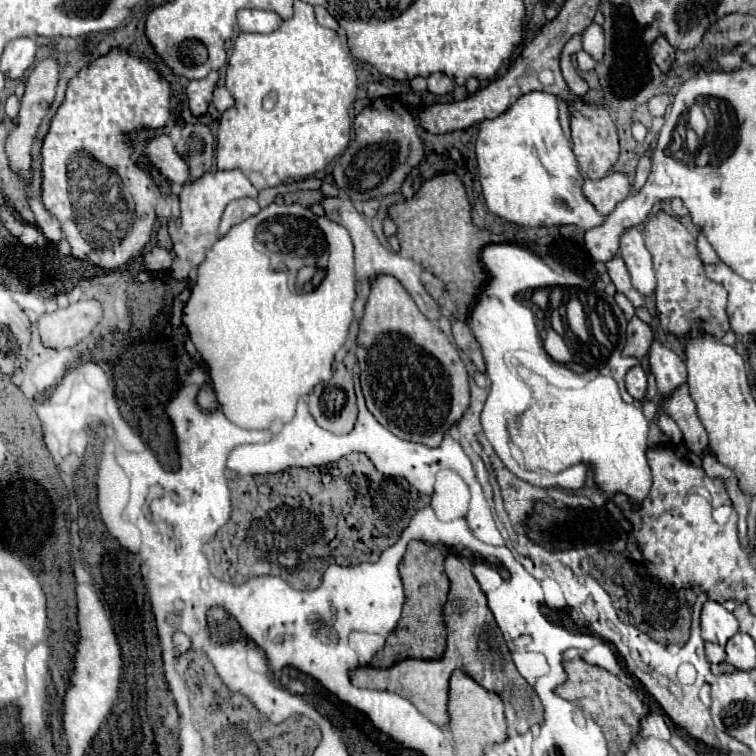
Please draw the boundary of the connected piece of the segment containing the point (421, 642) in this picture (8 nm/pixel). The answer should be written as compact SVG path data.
M415 540L415 548L407 548L399 574L405 586L405 604L401 620L387 640L387 660L391 664L405 658L421 658L421 660L437 660L445 650L445 622L443 622L443 604L447 602L449 578L443 570L447 550L443 546L431 546Z

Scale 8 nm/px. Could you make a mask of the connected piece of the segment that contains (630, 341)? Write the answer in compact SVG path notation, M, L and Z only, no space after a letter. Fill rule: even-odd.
M633 316L627 324L627 344L623 348L623 354L633 358L643 358L649 354L651 342L653 342L651 326L639 320L637 316Z

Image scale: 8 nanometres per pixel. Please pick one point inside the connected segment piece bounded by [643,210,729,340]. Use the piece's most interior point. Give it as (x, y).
(686, 298)

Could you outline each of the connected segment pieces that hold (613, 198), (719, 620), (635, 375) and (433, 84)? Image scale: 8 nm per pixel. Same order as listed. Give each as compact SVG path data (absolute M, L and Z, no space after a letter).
M611 172L601 180L585 180L583 194L597 208L599 214L607 216L621 200L631 196L633 186L627 174Z
M707 600L701 612L701 636L705 642L717 642L725 646L725 642L739 630L737 618L723 608L723 604Z
M637 364L633 366L627 376L625 376L625 386L627 386L627 392L637 400L645 400L645 388L647 388L647 376L645 376L645 370Z
M435 72L435 74L431 74L429 78L427 78L427 84L429 84L429 92L433 92L433 94L447 94L447 92L451 92L453 88L455 88L455 84L453 84L453 80L447 76L447 74L443 74L443 72Z

